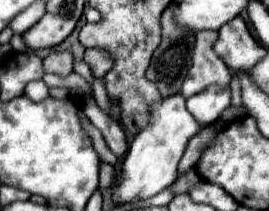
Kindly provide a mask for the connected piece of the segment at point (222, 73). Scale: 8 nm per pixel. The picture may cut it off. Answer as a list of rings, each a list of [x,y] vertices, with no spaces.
[[[200,32],[196,36],[196,44],[192,50],[192,66],[180,88],[180,94],[184,98],[198,94],[210,84],[230,84],[232,72],[212,50],[212,42],[216,40],[216,36],[218,32]]]

